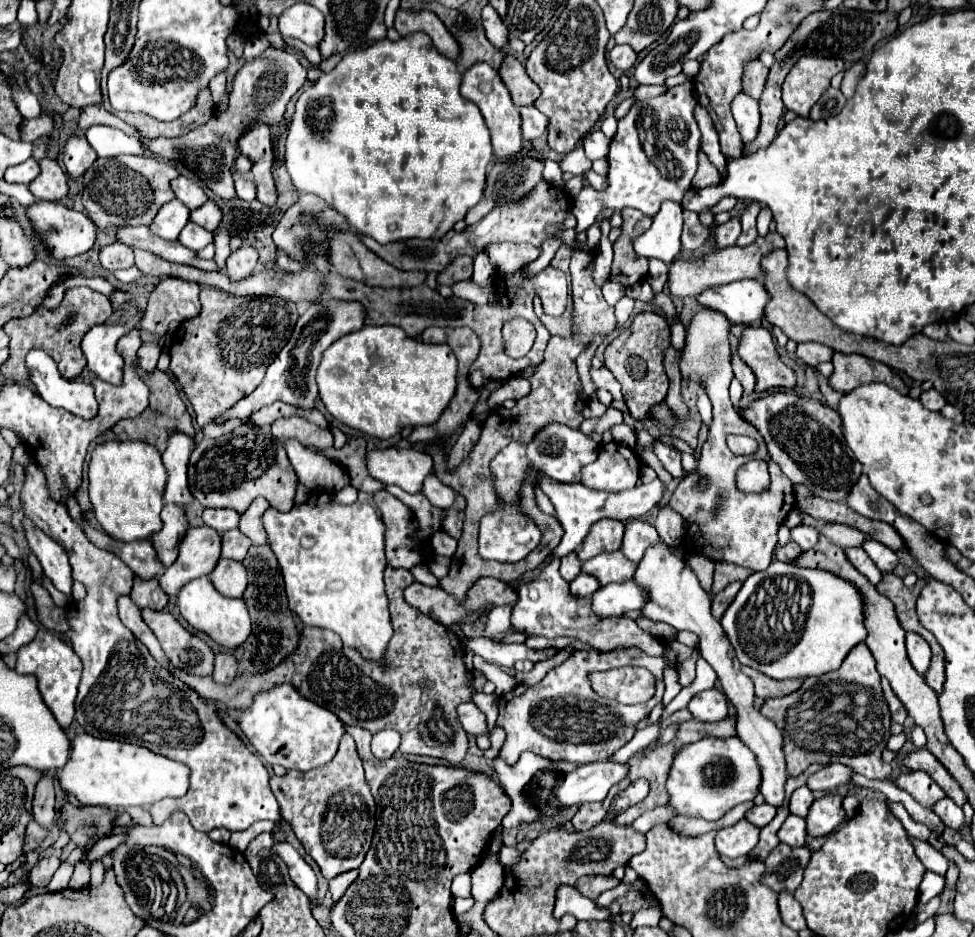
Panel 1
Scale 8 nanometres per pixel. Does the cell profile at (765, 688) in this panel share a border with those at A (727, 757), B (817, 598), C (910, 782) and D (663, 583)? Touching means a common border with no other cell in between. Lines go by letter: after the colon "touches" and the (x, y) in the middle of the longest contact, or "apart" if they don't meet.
A: apart
B: touches (768, 675)
C: apart
D: touches (748, 677)

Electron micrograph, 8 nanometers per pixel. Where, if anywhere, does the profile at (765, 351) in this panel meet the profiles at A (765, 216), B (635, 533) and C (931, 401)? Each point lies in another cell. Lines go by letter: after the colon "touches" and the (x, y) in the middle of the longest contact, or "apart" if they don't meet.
A: apart
B: apart
C: apart

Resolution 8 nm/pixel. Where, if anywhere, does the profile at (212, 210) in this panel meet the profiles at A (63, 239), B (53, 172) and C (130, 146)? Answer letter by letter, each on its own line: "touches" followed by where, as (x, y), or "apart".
A: apart
B: apart
C: apart

